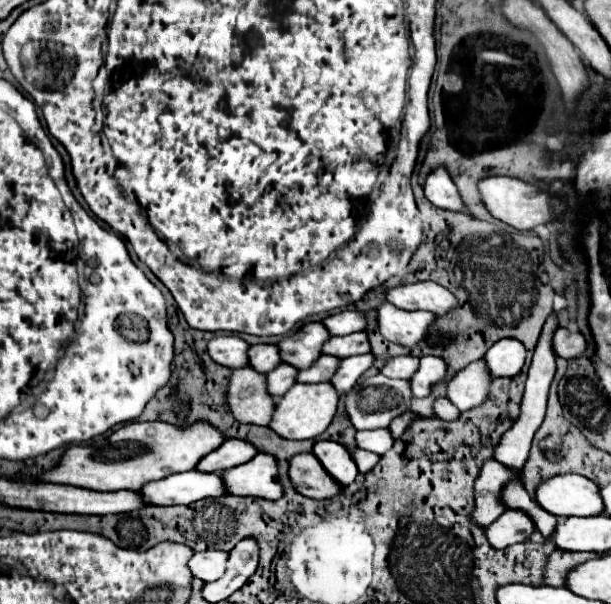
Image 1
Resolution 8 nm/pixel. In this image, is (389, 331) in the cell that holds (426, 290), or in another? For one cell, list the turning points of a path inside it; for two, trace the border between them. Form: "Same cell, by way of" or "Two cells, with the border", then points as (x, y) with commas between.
Two cells, with the border (386, 300), (395, 305), (395, 307), (405, 311), (431, 311), (431, 313), (437, 316)

